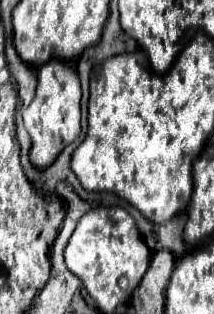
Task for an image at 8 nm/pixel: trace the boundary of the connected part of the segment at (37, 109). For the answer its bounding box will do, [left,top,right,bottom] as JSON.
[22,61,80,169]

